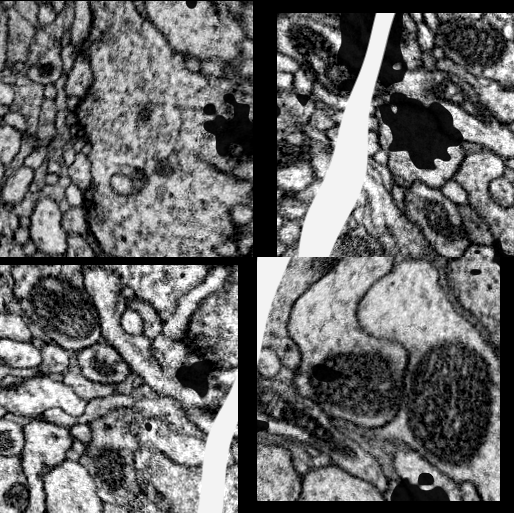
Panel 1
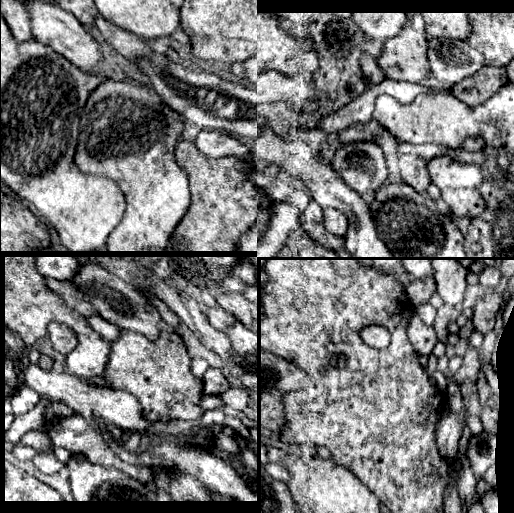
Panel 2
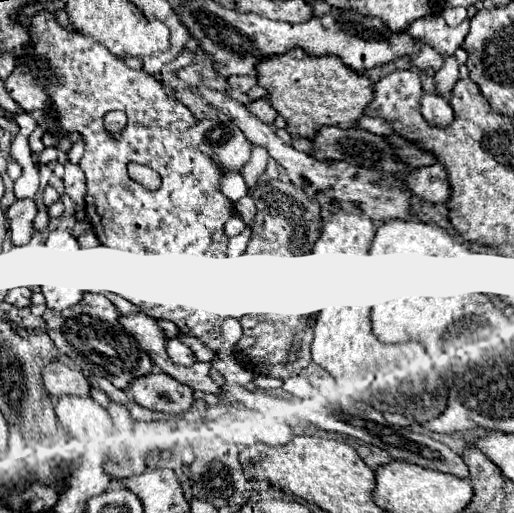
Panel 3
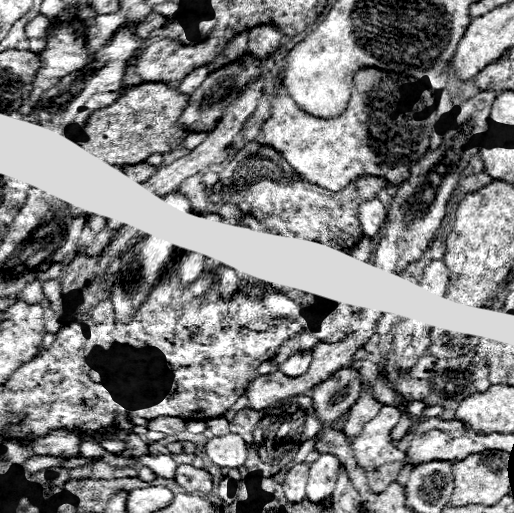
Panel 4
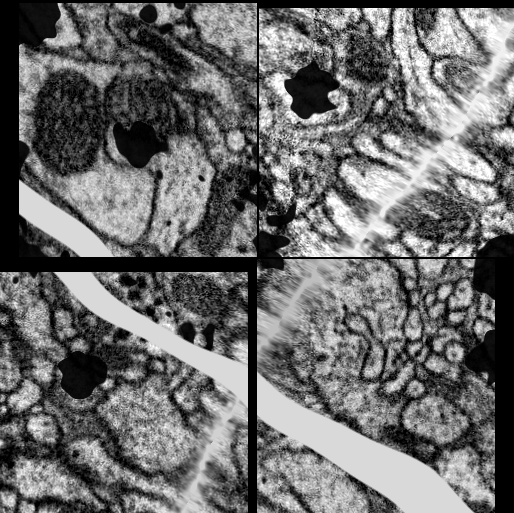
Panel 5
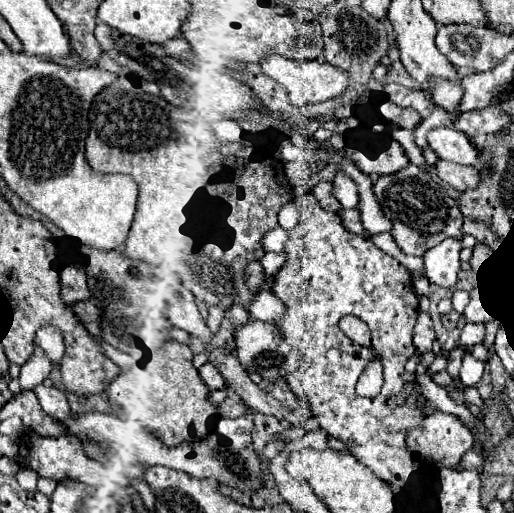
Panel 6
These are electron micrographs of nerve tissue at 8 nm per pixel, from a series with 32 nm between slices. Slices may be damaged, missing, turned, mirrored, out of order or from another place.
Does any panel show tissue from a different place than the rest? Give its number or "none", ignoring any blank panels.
none

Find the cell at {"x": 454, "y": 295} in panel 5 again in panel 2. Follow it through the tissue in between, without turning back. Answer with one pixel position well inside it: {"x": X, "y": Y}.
{"x": 485, "y": 314}

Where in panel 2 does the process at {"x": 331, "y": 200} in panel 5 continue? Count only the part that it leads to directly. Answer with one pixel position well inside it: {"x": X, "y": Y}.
{"x": 336, "y": 222}

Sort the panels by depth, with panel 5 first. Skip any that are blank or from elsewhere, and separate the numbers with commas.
5, 6, 3, 4, 1, 2

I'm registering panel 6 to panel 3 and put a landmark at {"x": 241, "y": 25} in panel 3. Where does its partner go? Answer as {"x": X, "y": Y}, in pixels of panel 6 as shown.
{"x": 214, "y": 469}

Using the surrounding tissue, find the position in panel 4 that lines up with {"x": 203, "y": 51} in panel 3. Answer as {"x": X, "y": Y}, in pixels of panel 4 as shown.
{"x": 49, "y": 274}

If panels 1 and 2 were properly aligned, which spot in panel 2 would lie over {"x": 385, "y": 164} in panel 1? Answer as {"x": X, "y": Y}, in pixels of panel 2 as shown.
{"x": 196, "y": 356}

